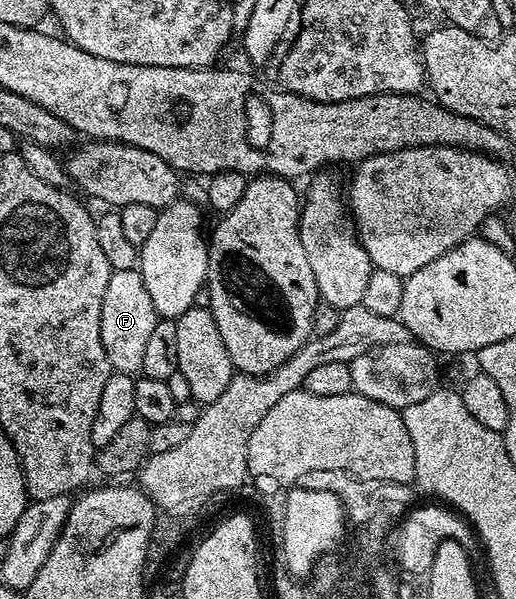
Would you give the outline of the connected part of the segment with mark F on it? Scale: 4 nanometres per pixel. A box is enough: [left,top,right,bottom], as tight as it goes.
[101,270,156,374]

